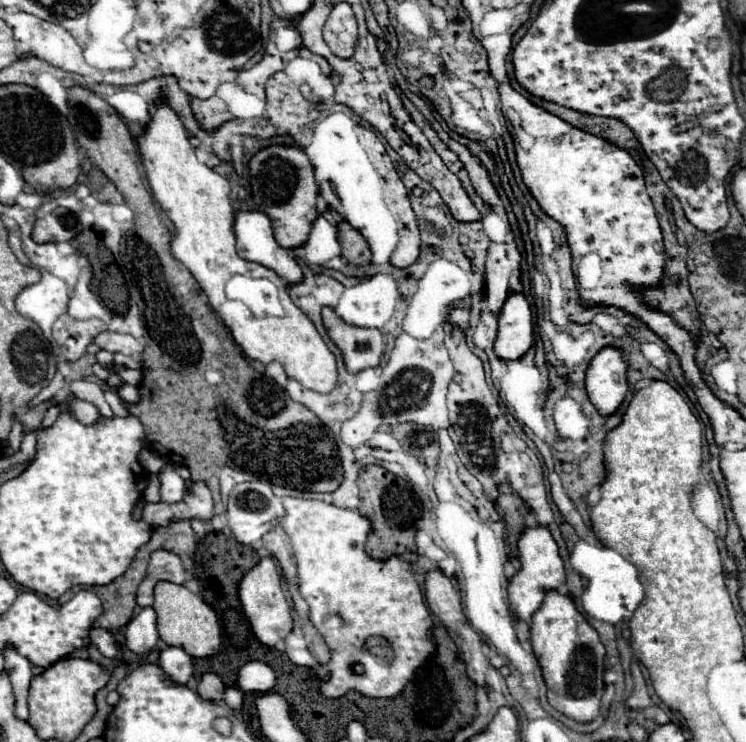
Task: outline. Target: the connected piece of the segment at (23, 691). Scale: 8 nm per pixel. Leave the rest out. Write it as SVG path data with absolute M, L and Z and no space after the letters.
M7 647L5 649L5 671L7 671L7 675L13 683L13 691L15 691L15 697L17 697L15 715L19 719L27 719L27 715L29 715L27 691L29 691L29 685L31 685L31 679L33 679L31 663L25 657L21 657L15 649Z

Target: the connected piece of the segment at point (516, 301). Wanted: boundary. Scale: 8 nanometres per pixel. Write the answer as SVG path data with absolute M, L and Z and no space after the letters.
M521 293L509 295L499 315L499 333L495 341L495 355L511 361L521 359L533 345L533 321L527 299Z

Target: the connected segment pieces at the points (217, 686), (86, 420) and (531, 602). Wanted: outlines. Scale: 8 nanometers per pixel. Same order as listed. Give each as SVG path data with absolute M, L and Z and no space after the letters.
M209 673L209 689L201 689L199 695L203 699L209 699L209 701L219 703L219 701L223 701L223 693L225 693L225 683L217 675Z
M73 399L69 403L69 413L83 425L89 425L89 423L97 421L97 417L99 417L99 411L95 405L91 405L87 401L79 401L79 399Z
M545 527L523 531L519 539L519 561L521 561L521 569L509 581L509 603L513 615L517 615L517 621L531 623L531 617L541 607L545 593L559 589L565 583L565 567L563 567L563 559L559 557L557 543L553 541L551 533Z

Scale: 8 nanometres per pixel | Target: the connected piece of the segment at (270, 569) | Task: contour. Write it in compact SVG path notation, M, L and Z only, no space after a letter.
M271 557L261 559L241 581L239 585L239 599L243 605L243 611L251 623L253 633L257 635L257 639L267 645L267 647L275 647L277 641L285 639L291 629L293 629L293 617L291 617L291 607L283 595L281 589L281 577L277 573L277 567L273 563Z

